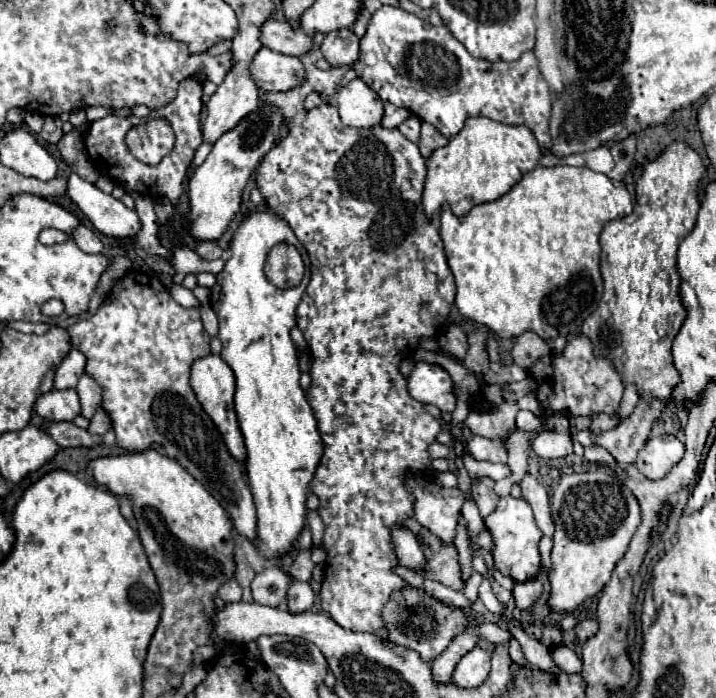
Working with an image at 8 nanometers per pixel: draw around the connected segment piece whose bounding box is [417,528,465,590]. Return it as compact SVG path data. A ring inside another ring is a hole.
M421 528L417 540L427 562L421 574L427 580L437 580L453 590L463 590L465 582L461 578L461 564L459 564L459 554L455 544L443 544L427 528Z

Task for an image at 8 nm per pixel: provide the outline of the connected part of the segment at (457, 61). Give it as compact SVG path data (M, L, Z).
M381 6L369 18L367 32L361 38L361 56L359 62L363 66L361 78L385 100L395 106L403 106L417 114L421 120L433 124L441 134L453 138L471 116L487 116L491 120L509 124L509 126L527 126L541 150L551 148L549 136L549 114L551 114L551 90L541 76L539 62L533 52L525 52L515 62L487 62L473 58L457 38L449 32L447 26L431 26L429 22L421 22L415 14L405 12L403 8Z

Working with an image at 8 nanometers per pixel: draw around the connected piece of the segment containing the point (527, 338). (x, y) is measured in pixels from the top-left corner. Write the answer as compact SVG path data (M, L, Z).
M525 332L515 340L515 346L511 350L513 362L525 370L529 370L539 358L549 356L551 348L545 340L541 340L537 334L533 332Z

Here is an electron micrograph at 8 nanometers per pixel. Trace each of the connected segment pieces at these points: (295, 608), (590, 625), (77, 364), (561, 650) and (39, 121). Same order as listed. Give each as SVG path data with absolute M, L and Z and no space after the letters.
M293 582L287 596L287 606L291 614L301 614L305 610L311 610L315 602L315 594L309 584L305 582Z
M587 618L587 620L583 620L583 622L579 622L579 624L575 626L575 632L577 632L577 638L579 638L581 642L585 642L587 638L591 638L591 636L597 632L597 622L591 620L591 618Z
M71 350L55 372L55 388L57 390L75 388L79 378L83 376L83 370L85 370L85 356L79 350Z
M558 646L551 652L553 661L559 666L559 668L568 673L580 673L583 669L583 663L581 658L567 646Z
M27 112L25 114L25 124L29 126L29 130L33 134L41 132L41 126L44 124L44 118L42 114L37 114L37 112Z

